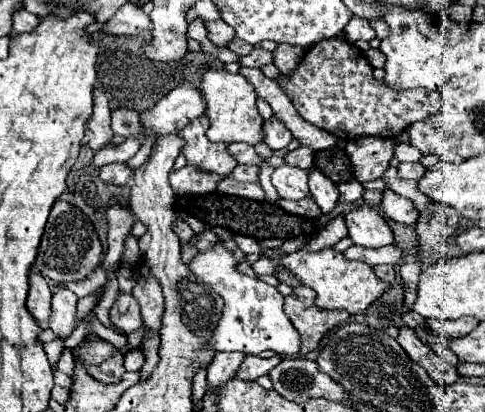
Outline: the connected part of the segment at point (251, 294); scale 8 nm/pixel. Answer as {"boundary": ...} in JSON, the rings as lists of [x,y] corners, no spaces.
{"boundary":[[[216,241],[214,247],[198,251],[198,255],[186,263],[188,269],[200,277],[208,287],[212,287],[224,299],[222,317],[216,323],[216,333],[212,333],[208,347],[214,351],[242,351],[246,355],[258,355],[266,349],[278,355],[296,355],[300,349],[300,335],[286,317],[282,305],[284,295],[260,281],[258,277],[248,277],[238,271],[238,263],[230,249]]]}

